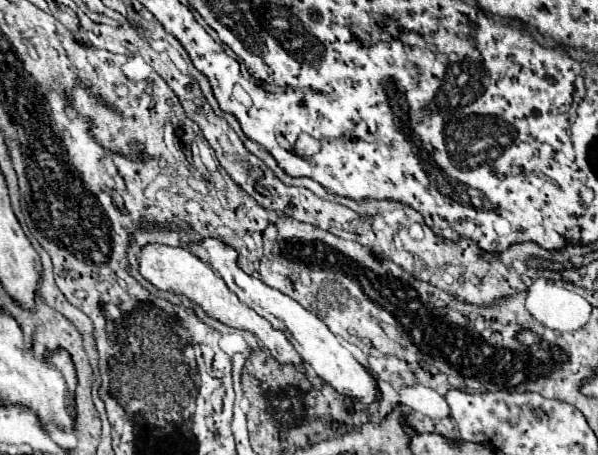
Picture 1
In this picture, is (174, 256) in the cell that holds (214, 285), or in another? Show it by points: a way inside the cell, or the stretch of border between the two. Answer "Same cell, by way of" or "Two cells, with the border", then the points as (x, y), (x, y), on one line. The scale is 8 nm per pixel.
Same cell, by way of (193, 278)

